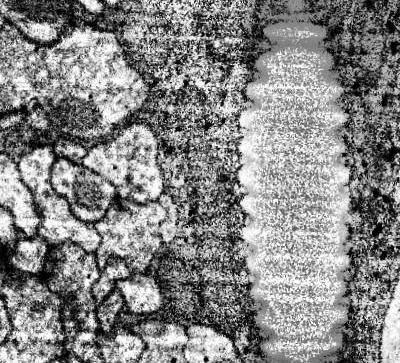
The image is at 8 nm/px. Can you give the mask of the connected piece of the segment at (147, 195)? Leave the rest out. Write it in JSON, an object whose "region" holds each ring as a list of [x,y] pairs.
{"region":[[[134,122],[122,128],[118,136],[114,136],[112,140],[92,146],[82,164],[92,172],[100,174],[104,180],[112,182],[116,186],[118,198],[128,198],[132,202],[150,202],[158,200],[158,196],[164,192],[164,178],[156,154],[158,154],[158,138],[154,136],[152,128]]]}

